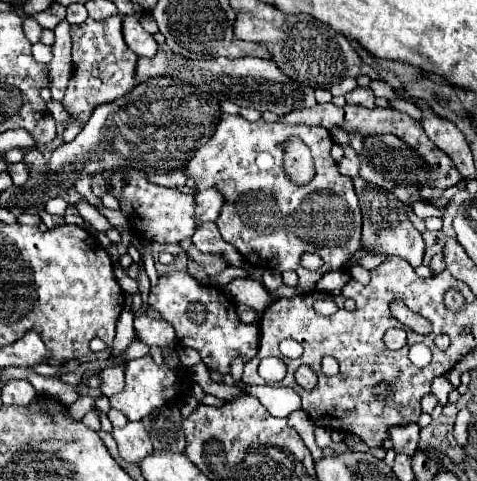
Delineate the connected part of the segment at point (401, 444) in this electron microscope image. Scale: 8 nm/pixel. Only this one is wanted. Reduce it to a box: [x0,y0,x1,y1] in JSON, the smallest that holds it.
[390,423,420,455]

